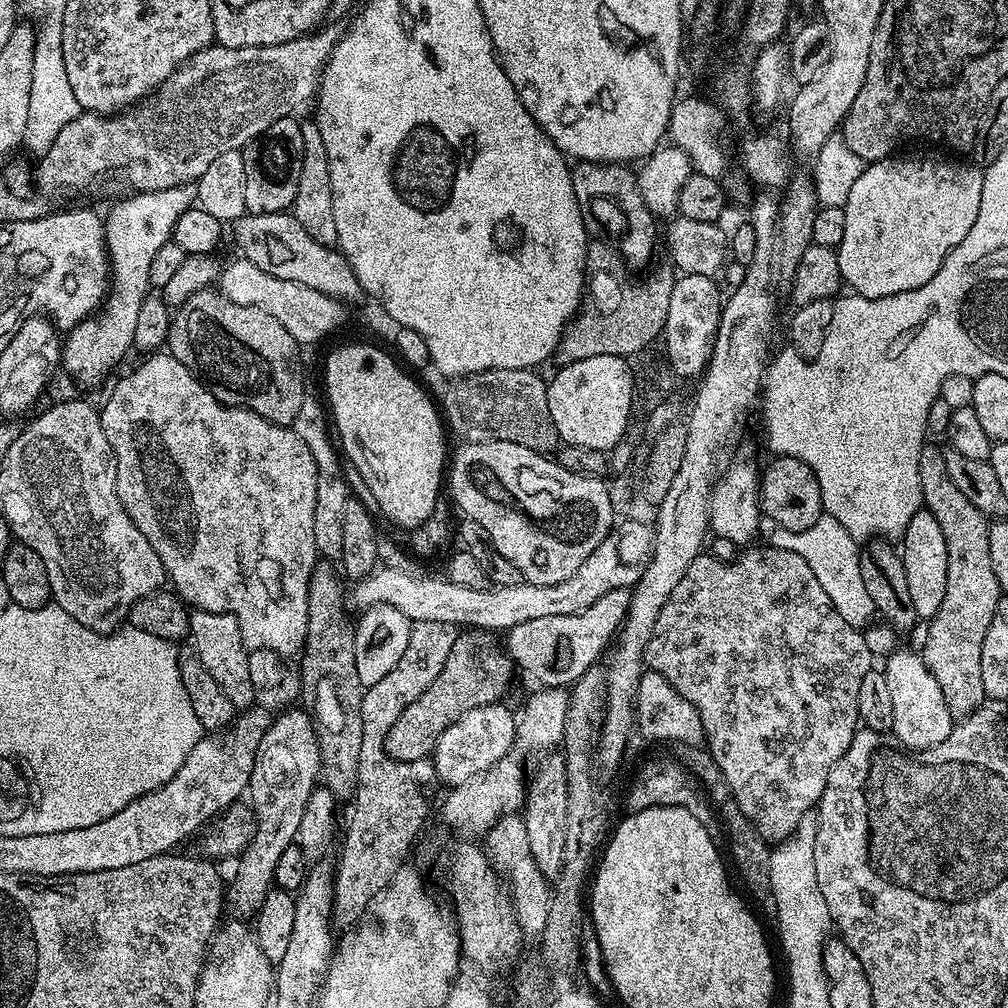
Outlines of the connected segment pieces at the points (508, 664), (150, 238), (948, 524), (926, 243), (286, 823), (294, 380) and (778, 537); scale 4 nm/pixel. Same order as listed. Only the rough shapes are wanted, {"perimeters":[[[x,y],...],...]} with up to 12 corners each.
{"perimeters":[[[464,630],[398,714],[390,758],[425,759],[466,710],[505,699],[514,663]],[[196,185],[128,196],[104,220],[111,276],[63,369],[102,379],[133,349],[150,265]],[[944,453],[918,454],[942,526],[946,595],[922,655],[954,718],[986,700],[982,642],[1002,595],[990,520]],[[963,159],[873,160],[835,249],[858,296],[926,286],[974,226]],[[303,709],[281,711],[246,796],[251,842],[226,900],[255,917],[321,779]],[[204,288],[167,351],[222,403],[291,426],[301,345]],[[829,519],[808,536],[773,527],[767,543],[790,550],[861,630],[877,611],[862,582],[860,548]]]}

